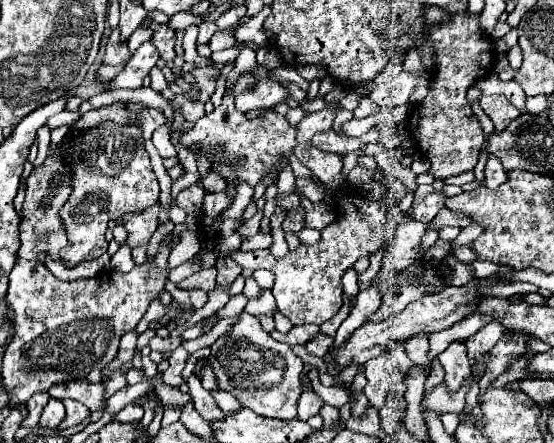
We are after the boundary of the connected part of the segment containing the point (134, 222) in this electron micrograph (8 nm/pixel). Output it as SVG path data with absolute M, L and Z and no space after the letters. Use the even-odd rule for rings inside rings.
M156 201L154 205L142 209L142 211L134 211L134 213L126 213L124 219L124 227L128 231L128 245L136 247L142 241L150 241L152 233L158 227L158 215L162 211L162 205Z

